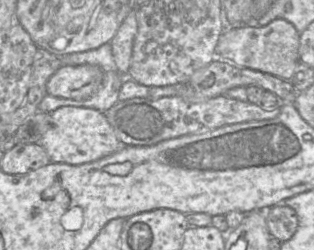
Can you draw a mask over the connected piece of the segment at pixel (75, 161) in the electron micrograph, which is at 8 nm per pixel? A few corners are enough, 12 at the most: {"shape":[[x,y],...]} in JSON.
{"shape":[[59,107],[40,144],[81,165],[122,146],[104,112]]}

